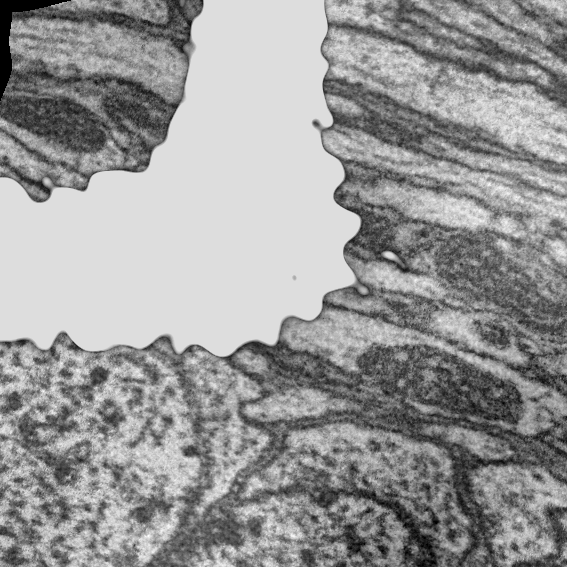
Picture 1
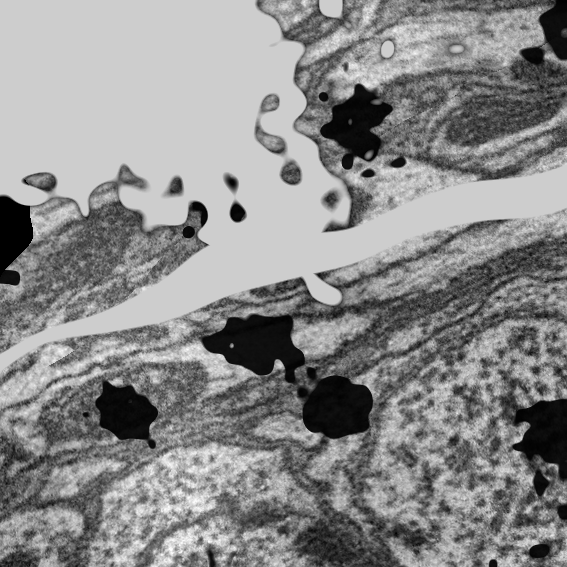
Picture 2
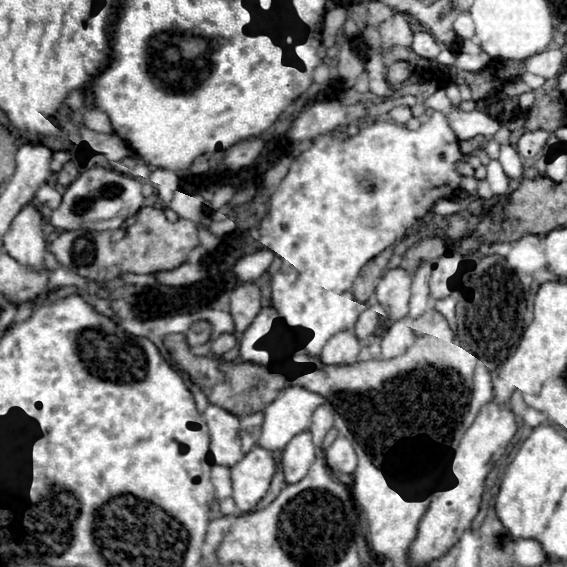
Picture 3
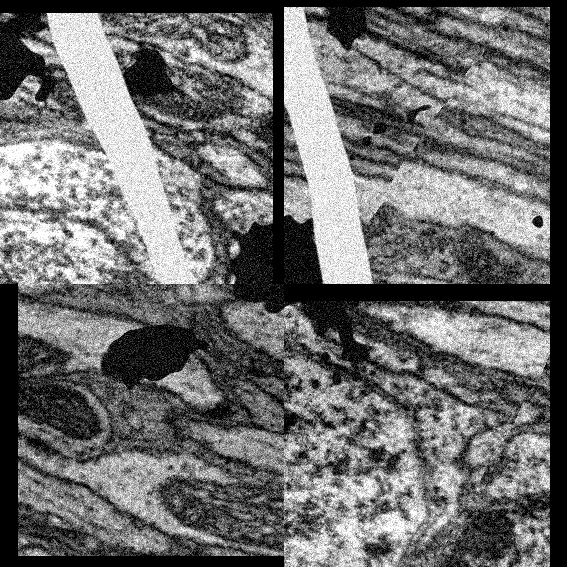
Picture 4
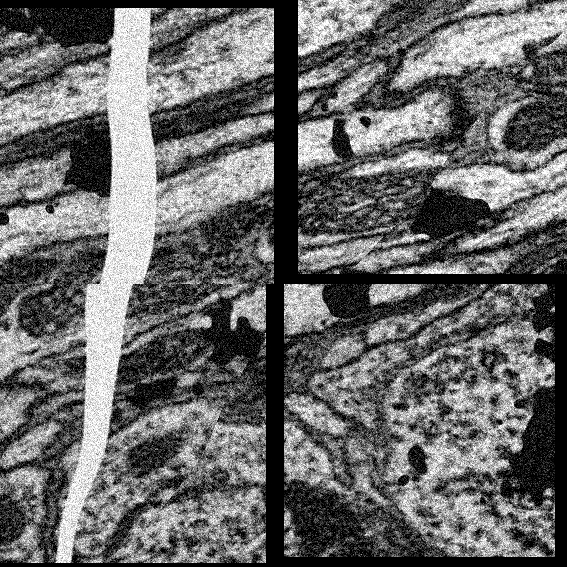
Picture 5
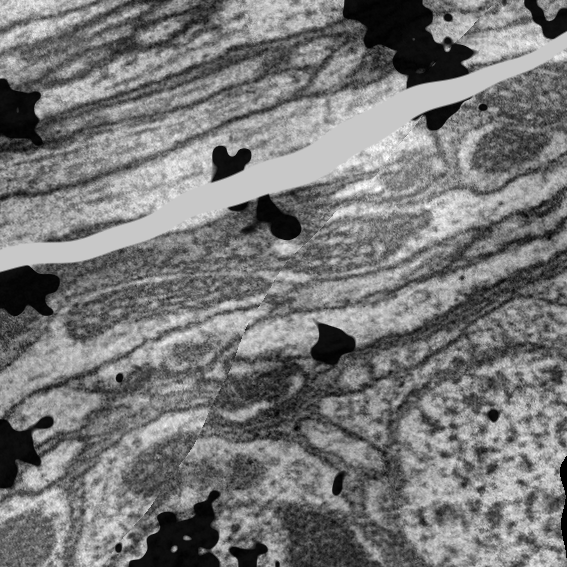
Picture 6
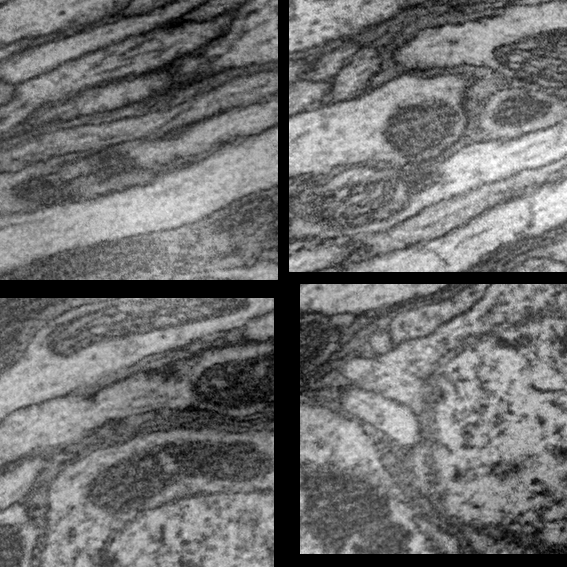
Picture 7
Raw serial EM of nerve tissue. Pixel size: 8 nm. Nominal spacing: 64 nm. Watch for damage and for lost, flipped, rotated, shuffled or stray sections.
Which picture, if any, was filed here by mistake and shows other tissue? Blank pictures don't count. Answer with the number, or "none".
3

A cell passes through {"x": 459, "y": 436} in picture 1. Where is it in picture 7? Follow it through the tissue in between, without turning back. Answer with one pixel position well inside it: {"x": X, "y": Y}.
{"x": 2, "y": 492}

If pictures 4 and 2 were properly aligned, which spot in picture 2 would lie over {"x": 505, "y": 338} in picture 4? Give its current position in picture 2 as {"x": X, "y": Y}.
{"x": 301, "y": 334}

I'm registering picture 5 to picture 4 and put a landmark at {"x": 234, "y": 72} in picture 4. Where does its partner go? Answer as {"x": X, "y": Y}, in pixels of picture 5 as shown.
{"x": 39, "y": 345}

